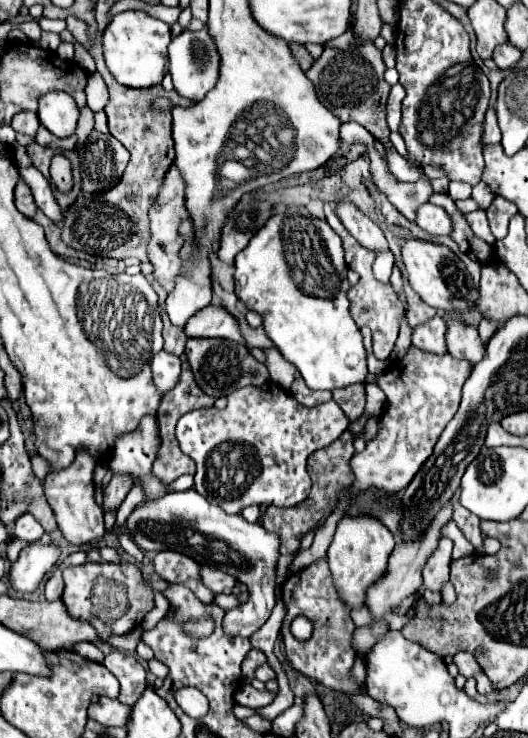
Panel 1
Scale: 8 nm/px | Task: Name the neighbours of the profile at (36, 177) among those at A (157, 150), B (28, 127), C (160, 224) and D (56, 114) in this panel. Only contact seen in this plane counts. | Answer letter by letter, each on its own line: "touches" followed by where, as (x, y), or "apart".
A: touches (63, 218)
B: apart
C: apart
D: apart

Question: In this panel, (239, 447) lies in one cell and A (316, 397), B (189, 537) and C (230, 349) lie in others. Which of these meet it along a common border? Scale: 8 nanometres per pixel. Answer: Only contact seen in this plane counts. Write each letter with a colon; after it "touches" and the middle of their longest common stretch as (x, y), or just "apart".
A: touches (304, 404)
B: touches (214, 504)
C: touches (248, 385)

